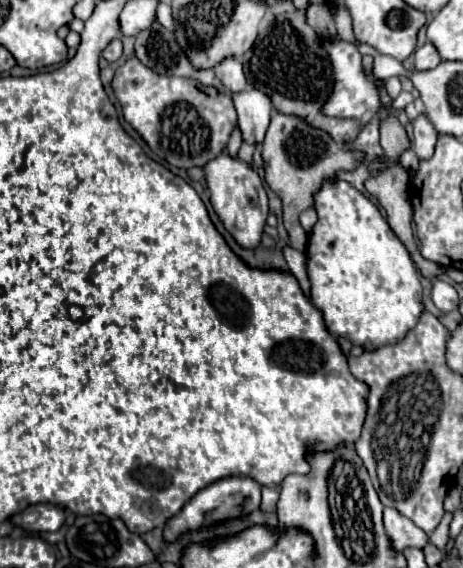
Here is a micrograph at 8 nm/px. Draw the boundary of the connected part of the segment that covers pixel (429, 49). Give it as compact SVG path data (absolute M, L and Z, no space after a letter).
M425 43L423 47L419 47L415 51L415 69L417 71L425 71L425 69L433 69L441 63L441 57L437 53L437 49L431 43Z

